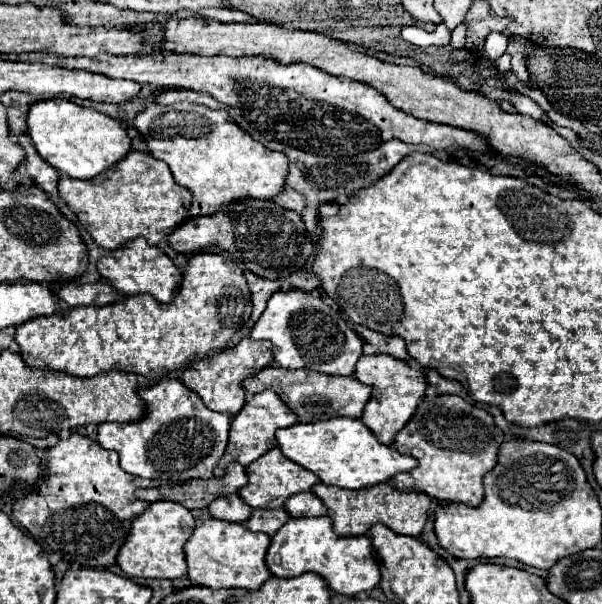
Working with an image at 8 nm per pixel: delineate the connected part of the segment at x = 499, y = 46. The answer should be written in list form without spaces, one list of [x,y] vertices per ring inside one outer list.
[[[493,32],[487,36],[485,44],[483,44],[483,52],[495,62],[499,56],[505,54],[505,48],[507,48],[507,36],[501,34],[501,32]]]

